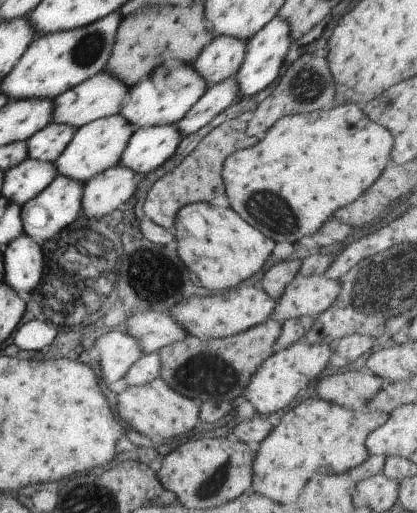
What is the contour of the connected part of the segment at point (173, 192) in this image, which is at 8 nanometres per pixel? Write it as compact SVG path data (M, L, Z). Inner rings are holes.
M229 119L214 128L192 151L190 156L179 165L159 178L147 192L144 202L146 217L162 228L172 230L176 213L190 203L213 203L217 196L226 193L222 178L226 157L240 149L247 149L259 141L247 133L247 123L240 119Z

